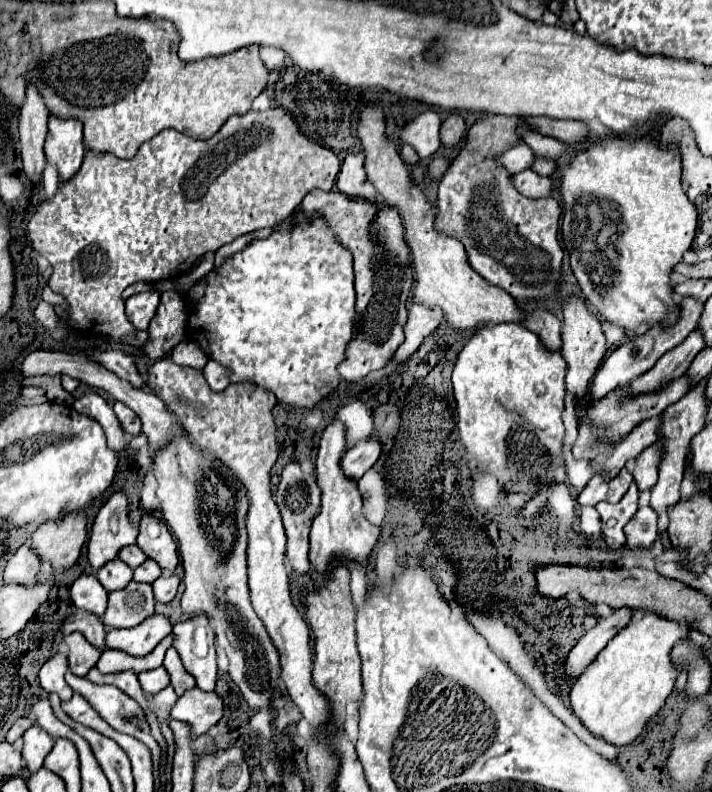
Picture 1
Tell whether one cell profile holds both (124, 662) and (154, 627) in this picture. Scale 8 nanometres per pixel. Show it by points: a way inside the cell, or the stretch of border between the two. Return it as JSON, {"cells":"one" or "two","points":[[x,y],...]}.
{"cells":"two","points":[[107,648],[123,651],[132,657],[145,657],[152,653],[162,639],[172,634]]}

